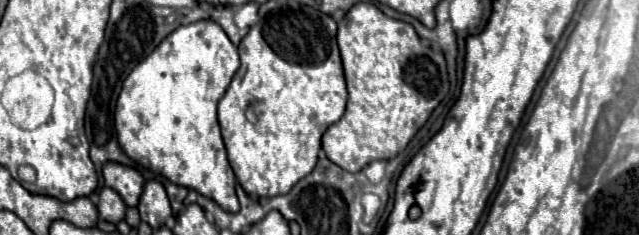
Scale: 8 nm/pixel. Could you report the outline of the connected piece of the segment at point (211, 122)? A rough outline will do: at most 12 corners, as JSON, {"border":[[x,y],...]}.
{"border":[[179,26],[115,108],[131,160],[227,212],[239,200],[217,122],[237,48]]}

